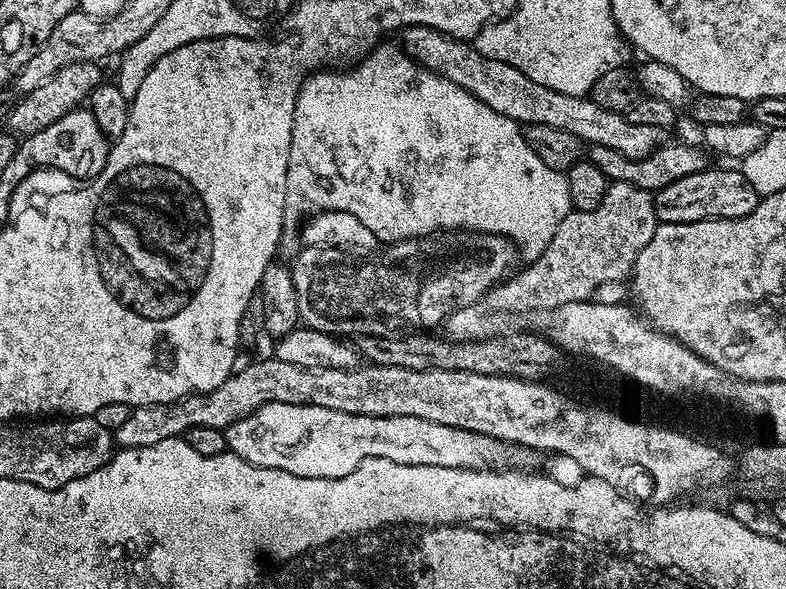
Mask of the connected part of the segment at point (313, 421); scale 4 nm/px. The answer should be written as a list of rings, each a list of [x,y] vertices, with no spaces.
[[[270,402],[257,412],[235,420],[226,429],[228,451],[254,466],[286,470],[302,478],[342,478],[370,458],[386,458],[410,466],[446,466],[500,470],[505,466],[524,466],[529,449],[505,444],[486,434],[426,422],[409,416],[367,416],[326,410],[326,406]]]

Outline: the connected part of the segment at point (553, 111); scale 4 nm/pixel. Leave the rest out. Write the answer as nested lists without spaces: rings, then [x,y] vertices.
[[[412,24],[399,33],[398,39],[399,47],[411,60],[415,60],[428,71],[436,72],[439,76],[468,89],[472,96],[490,106],[490,110],[501,112],[503,116],[521,126],[554,126],[558,130],[574,134],[585,145],[610,146],[610,150],[618,150],[618,154],[626,154],[628,158],[635,160],[644,160],[655,148],[665,143],[665,129],[632,124],[625,113],[602,110],[602,106],[598,106],[598,102],[588,96],[571,96],[550,86],[542,86],[534,82],[534,78],[526,78],[522,70],[484,56],[475,51],[471,43],[443,36],[433,28]]]

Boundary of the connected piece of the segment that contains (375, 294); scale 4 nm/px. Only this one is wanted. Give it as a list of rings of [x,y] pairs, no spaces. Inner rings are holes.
[[[467,230],[433,232],[431,236],[398,240],[367,258],[337,248],[304,246],[301,249],[290,267],[294,290],[298,290],[298,310],[303,327],[341,338],[403,336],[420,329],[439,329],[451,312],[477,304],[497,284],[507,280],[518,261],[518,249],[506,237]]]

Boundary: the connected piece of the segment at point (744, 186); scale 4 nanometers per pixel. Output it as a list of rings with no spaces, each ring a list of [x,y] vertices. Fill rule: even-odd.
[[[710,166],[698,174],[686,174],[686,178],[678,178],[678,182],[670,182],[670,186],[655,193],[656,218],[662,224],[685,224],[686,222],[702,222],[703,220],[729,220],[742,218],[758,206],[761,197],[746,182],[743,171],[732,168],[716,168]]]

